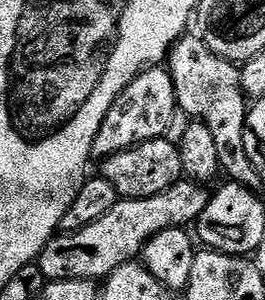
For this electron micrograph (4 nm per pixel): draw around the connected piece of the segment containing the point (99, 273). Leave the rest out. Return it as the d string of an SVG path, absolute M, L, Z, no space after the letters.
M184 177L169 189L153 197L140 199L120 199L101 221L85 225L85 229L57 233L41 249L37 266L41 269L44 280L85 279L88 281L106 281L121 265L134 263L142 256L145 245L157 233L165 229L184 229L198 224L205 205L211 200L212 192L202 183L192 183Z

